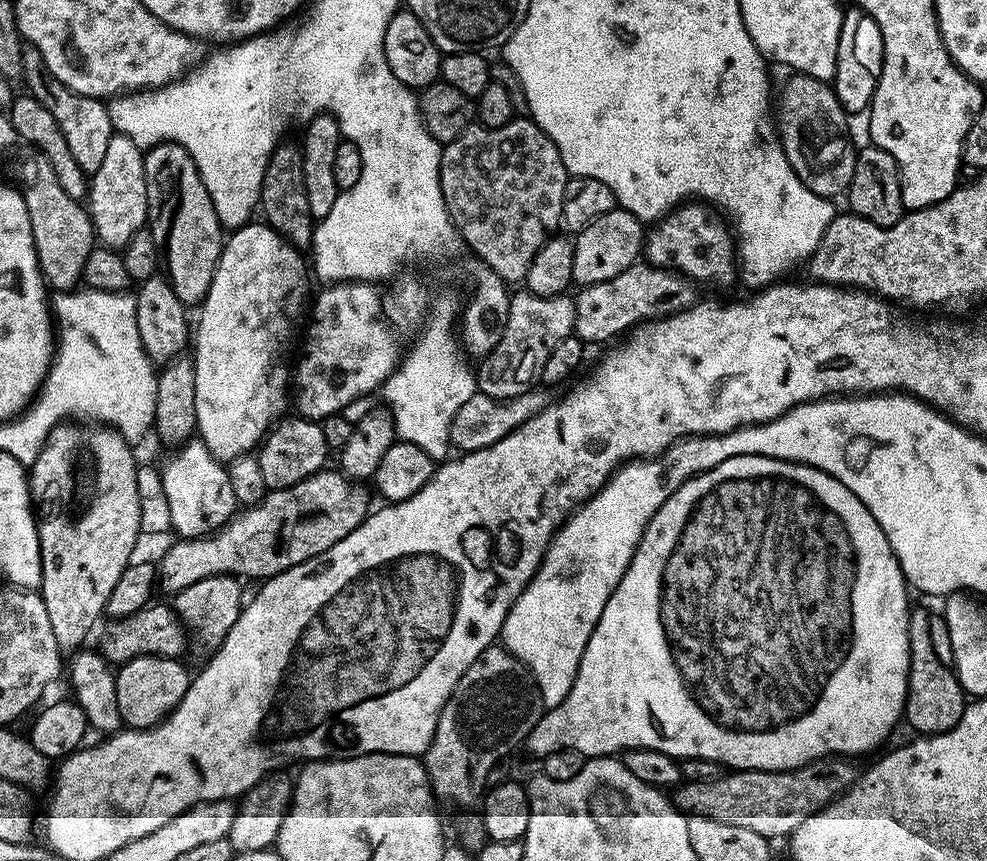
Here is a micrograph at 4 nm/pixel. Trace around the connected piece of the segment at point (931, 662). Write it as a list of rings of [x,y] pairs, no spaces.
[[[909,611],[908,637],[910,638],[910,670],[908,671],[908,693],[904,703],[903,719],[916,732],[925,737],[950,730],[963,716],[966,693],[951,667],[940,664],[934,654],[933,639],[930,638],[930,615],[927,611]]]

